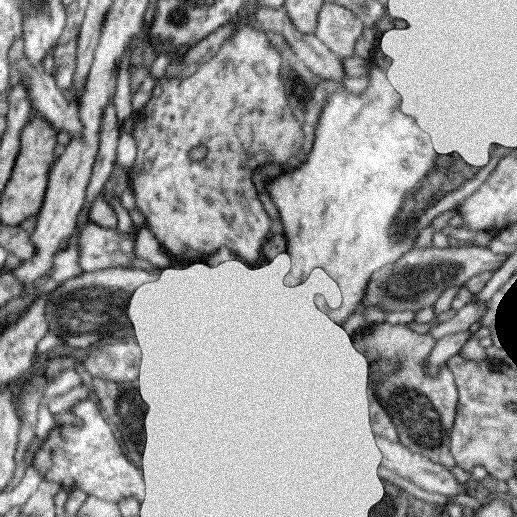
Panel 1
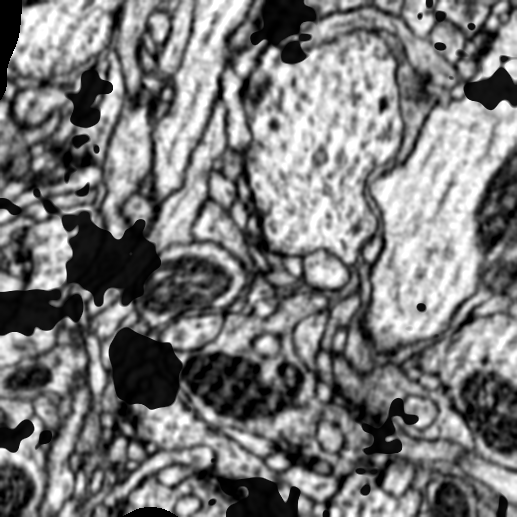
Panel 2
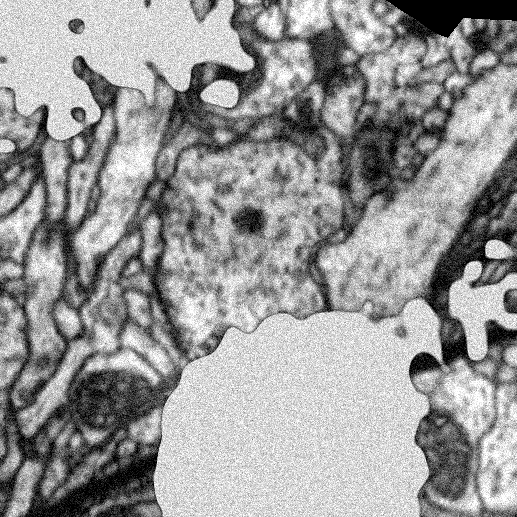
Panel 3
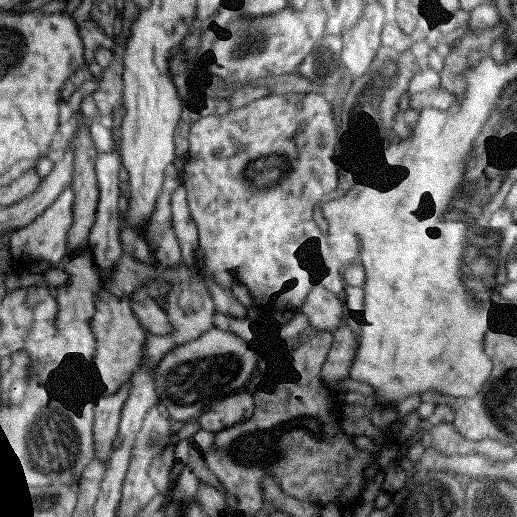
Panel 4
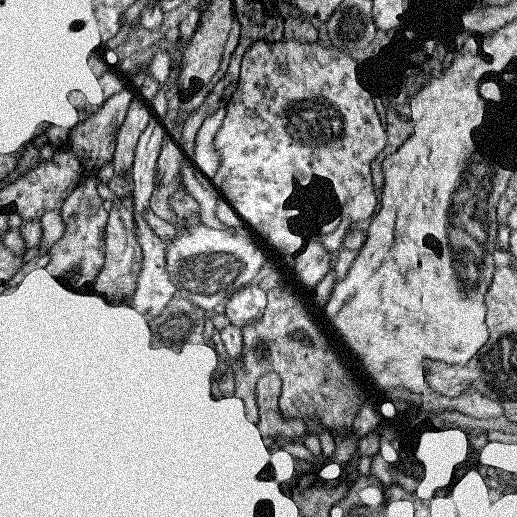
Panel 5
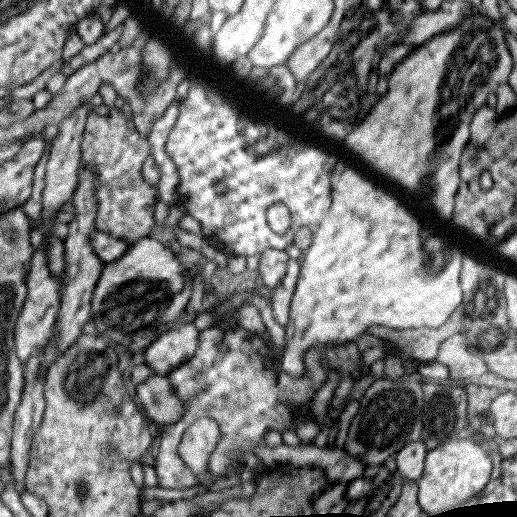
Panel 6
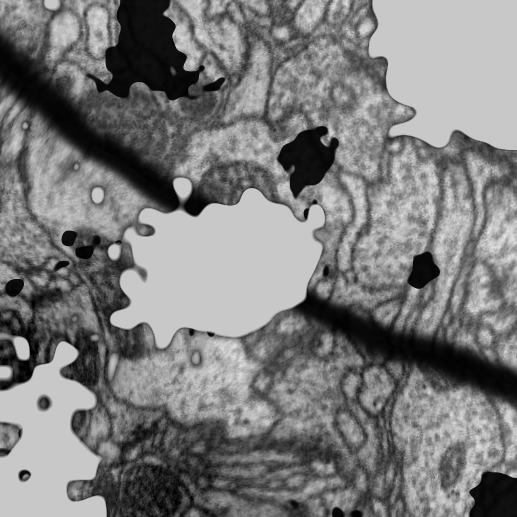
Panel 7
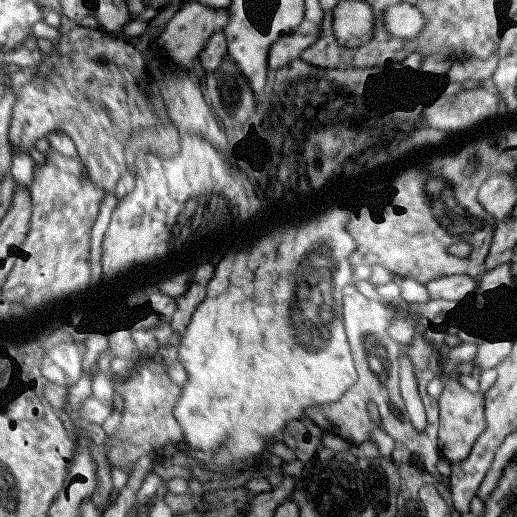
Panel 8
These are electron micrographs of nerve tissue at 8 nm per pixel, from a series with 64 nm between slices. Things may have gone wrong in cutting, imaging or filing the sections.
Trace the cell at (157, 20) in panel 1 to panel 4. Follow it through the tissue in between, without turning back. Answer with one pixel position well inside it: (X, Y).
(252, 52)

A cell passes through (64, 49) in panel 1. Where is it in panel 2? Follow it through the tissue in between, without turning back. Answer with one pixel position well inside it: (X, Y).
(159, 25)

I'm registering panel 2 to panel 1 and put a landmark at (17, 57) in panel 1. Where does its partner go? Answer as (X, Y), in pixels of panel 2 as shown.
(116, 17)

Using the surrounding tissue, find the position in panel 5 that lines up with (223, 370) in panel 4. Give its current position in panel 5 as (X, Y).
(231, 262)

